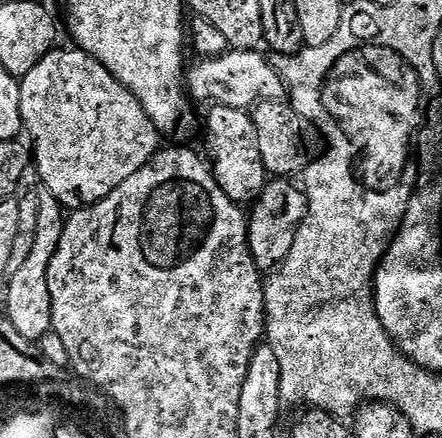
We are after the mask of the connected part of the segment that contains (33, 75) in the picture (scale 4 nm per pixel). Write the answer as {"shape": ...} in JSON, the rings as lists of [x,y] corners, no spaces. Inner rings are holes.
{"shape":[[[76,47],[54,48],[25,77],[20,78],[21,123],[24,132],[33,140],[33,161],[37,164],[40,184],[66,210],[83,209],[94,205],[115,187],[119,187],[135,171],[139,171],[159,152],[159,134],[143,107],[120,83],[102,67],[90,53]]]}

